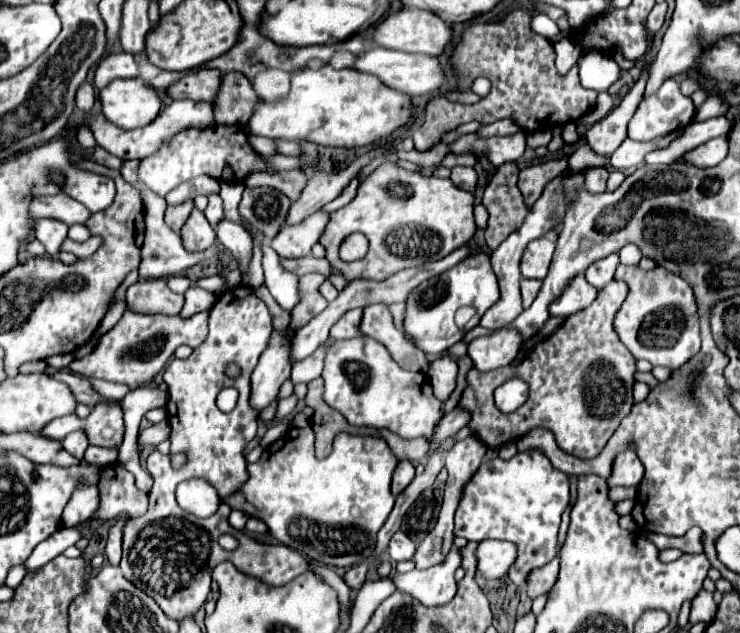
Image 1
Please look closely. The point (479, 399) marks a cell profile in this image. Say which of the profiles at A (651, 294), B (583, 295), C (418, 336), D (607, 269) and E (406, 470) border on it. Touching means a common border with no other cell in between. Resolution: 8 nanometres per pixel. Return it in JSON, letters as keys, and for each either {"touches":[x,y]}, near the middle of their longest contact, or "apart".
{"A":{"touches":[616,314]},"B":{"touches":[585,307]},"C":"apart","D":{"touches":[605,285]},"E":"apart"}

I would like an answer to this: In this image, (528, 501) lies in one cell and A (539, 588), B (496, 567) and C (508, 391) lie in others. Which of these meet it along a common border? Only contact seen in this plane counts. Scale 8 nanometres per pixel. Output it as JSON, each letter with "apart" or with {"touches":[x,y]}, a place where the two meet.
{"A":{"touches":[536,568]},"B":{"touches":[509,542]},"C":"apart"}

